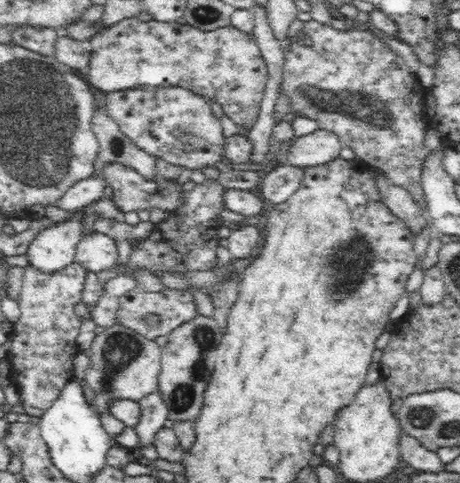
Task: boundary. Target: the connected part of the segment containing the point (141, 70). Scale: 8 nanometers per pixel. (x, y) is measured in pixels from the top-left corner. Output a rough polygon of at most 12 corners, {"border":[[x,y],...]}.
{"border":[[133,17],[90,38],[103,92],[177,86],[249,131],[270,71],[253,31]]}

